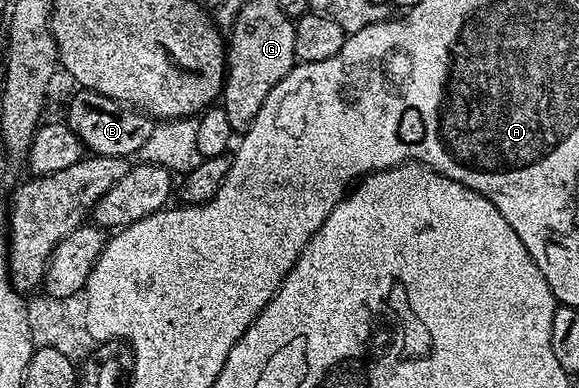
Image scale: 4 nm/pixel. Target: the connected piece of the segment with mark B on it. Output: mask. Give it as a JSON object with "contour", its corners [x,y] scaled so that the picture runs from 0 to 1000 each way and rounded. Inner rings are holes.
{"contour":[[[150,232],[133,235],[133,247],[117,268],[117,302],[114,317],[121,335],[128,335],[128,345],[147,384],[161,402],[211,402],[216,407],[233,405],[240,394],[242,381],[249,379],[252,361],[261,345],[266,322],[264,302],[254,289],[245,289],[238,278],[209,268],[206,258],[178,247],[168,237]]]}

